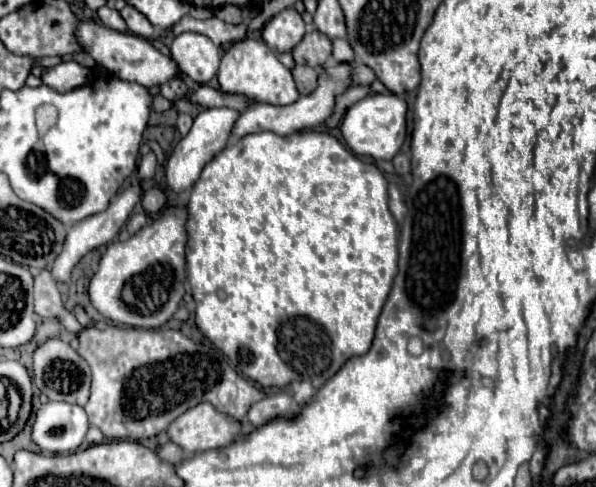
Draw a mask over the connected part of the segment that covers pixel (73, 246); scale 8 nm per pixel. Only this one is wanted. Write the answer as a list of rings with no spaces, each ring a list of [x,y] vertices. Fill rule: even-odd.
[[[137,181],[137,183],[129,185],[121,195],[113,197],[111,203],[109,203],[109,207],[107,207],[105,211],[95,213],[95,215],[91,215],[91,217],[87,217],[87,219],[83,219],[83,221],[79,221],[79,223],[75,223],[75,225],[69,229],[69,233],[67,233],[63,253],[61,253],[61,255],[55,259],[55,263],[53,263],[51,275],[53,275],[57,281],[69,283],[71,269],[75,267],[75,263],[77,263],[85,253],[89,253],[91,249],[97,249],[97,247],[101,247],[101,245],[107,245],[107,243],[111,243],[111,241],[117,237],[119,229],[121,229],[121,227],[125,225],[125,221],[129,219],[129,213],[131,213],[133,207],[141,201],[141,195],[143,195],[143,193],[141,193],[141,183]]]

